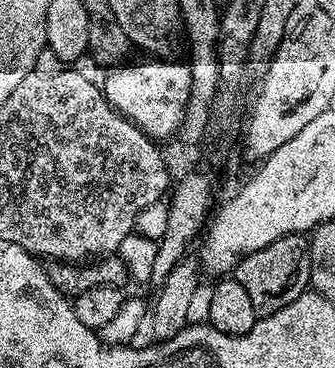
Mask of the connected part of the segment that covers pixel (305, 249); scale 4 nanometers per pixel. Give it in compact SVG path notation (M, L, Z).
M302 234L276 238L276 242L264 246L264 250L241 257L232 276L240 282L240 286L244 286L248 298L252 298L254 309L262 316L270 316L276 310L296 302L296 298L310 288L309 239Z

